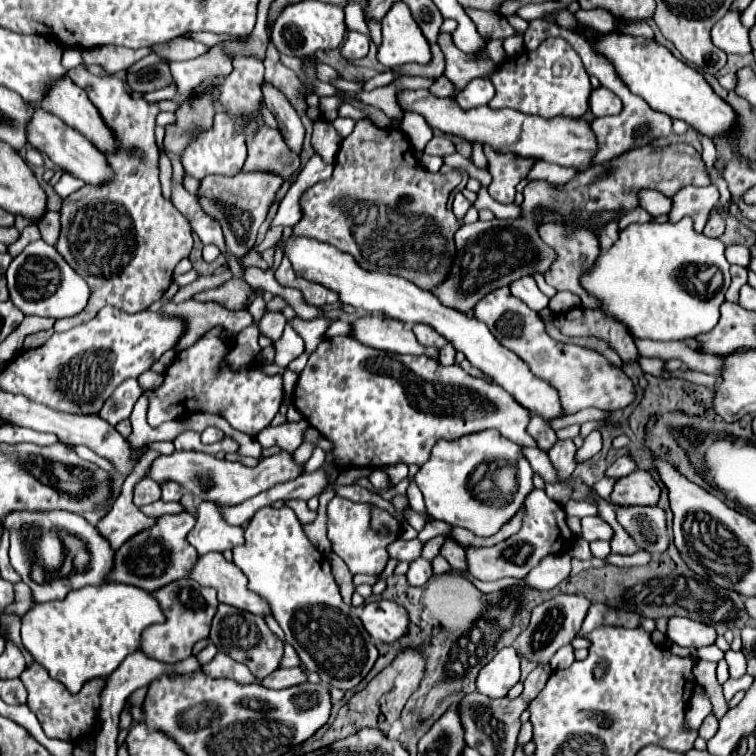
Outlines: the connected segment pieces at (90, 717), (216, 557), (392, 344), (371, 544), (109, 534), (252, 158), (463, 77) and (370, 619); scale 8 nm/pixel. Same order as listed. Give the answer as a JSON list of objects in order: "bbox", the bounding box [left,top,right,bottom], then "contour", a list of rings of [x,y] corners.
[{"bbox":[20,662,106,742],"contour":[[[32,662],[20,676],[28,690],[28,708],[36,714],[42,730],[48,738],[66,740],[66,742],[80,742],[94,734],[98,714],[100,714],[100,692],[106,686],[106,678],[102,680],[88,680],[78,694],[70,694],[58,680],[52,680],[46,668],[38,662]]]},{"bbox":[190,552,272,618],"contour":[[[214,552],[200,556],[190,578],[196,580],[200,586],[214,588],[222,604],[230,604],[234,608],[252,612],[260,618],[272,614],[268,602],[256,592],[248,590],[246,576],[242,574],[242,570],[236,568],[232,562],[226,562],[222,554]]]},{"bbox":[354,314,438,360],"contour":[[[382,314],[366,316],[356,320],[354,334],[362,344],[370,344],[376,350],[384,352],[398,352],[398,354],[416,354],[416,356],[428,356],[432,360],[438,360],[438,348],[422,346],[414,332],[398,320],[392,320]]]},{"bbox":[328,496,398,574],"contour":[[[334,496],[328,502],[328,540],[332,542],[332,550],[346,562],[352,574],[380,574],[388,562],[388,546],[398,540],[394,532],[378,532],[372,528],[370,504],[356,504],[352,500]]]},{"bbox":[96,468,156,550],"contour":[[[134,468],[130,472],[130,476],[124,480],[122,492],[120,492],[118,500],[114,502],[112,510],[96,524],[96,530],[100,532],[100,536],[106,538],[114,550],[120,544],[124,544],[130,536],[142,532],[142,528],[154,526],[154,522],[156,522],[154,518],[144,516],[140,512],[140,508],[134,506],[134,502],[132,502],[132,490],[138,480],[142,480],[142,474],[138,468]]]},{"bbox":[244,126,300,178],"contour":[[[258,126],[254,136],[248,142],[248,160],[244,164],[244,172],[250,170],[266,170],[278,172],[282,178],[290,178],[300,166],[300,156],[294,156],[282,134],[270,126]]]},{"bbox":[438,34,494,90],"contour":[[[440,34],[438,44],[446,56],[444,76],[450,82],[454,82],[458,90],[462,90],[470,80],[494,68],[494,62],[490,60],[474,60],[474,56],[466,56],[464,52],[458,52],[458,48],[454,48],[454,42],[450,40],[450,34]]]},{"bbox":[360,600,410,644],"contour":[[[392,600],[364,604],[360,620],[376,642],[386,642],[386,644],[392,644],[402,636],[406,636],[410,624],[406,608],[402,608]]]}]

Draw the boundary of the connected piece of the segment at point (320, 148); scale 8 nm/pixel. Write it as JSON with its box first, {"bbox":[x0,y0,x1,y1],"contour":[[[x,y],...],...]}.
{"bbox":[311,120,342,164],"contour":[[[324,120],[315,122],[311,145],[314,146],[316,153],[324,158],[326,164],[334,164],[340,142],[342,142],[342,138],[338,136],[338,132],[334,130],[334,126],[330,122]]]}

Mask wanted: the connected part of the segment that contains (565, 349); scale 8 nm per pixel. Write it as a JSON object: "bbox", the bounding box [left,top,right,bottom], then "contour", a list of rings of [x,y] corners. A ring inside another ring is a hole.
{"bbox":[474,288,634,412],"contour":[[[498,288],[492,290],[490,294],[486,294],[476,306],[474,306],[474,316],[478,320],[482,320],[484,324],[488,324],[490,332],[500,340],[502,346],[514,350],[514,354],[518,354],[526,364],[530,364],[530,370],[536,376],[542,376],[544,380],[550,380],[550,384],[554,384],[554,388],[560,394],[562,400],[562,408],[566,408],[566,412],[578,412],[584,408],[600,408],[600,410],[618,410],[618,408],[626,408],[632,400],[634,400],[634,386],[630,382],[630,378],[616,366],[612,366],[600,352],[592,350],[592,348],[584,348],[584,346],[576,346],[576,344],[562,344],[552,340],[546,330],[544,330],[544,322],[538,318],[536,312],[532,312],[522,300],[518,300],[516,296],[512,296],[510,288]]]}

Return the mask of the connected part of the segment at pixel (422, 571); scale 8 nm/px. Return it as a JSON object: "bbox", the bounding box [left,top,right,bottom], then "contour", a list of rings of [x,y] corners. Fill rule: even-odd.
{"bbox":[408,558,432,586],"contour":[[[418,558],[418,560],[410,562],[408,582],[410,582],[412,586],[424,586],[430,578],[432,578],[432,562],[430,562],[430,560]]]}

